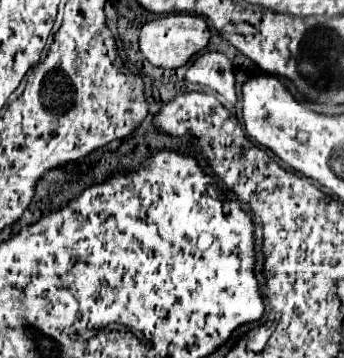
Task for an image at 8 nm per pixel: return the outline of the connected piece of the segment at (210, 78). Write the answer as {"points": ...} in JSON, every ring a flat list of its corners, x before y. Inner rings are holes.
{"points":[[202,53,188,69,186,81,210,87,226,101,236,103,234,65,224,53]]}

